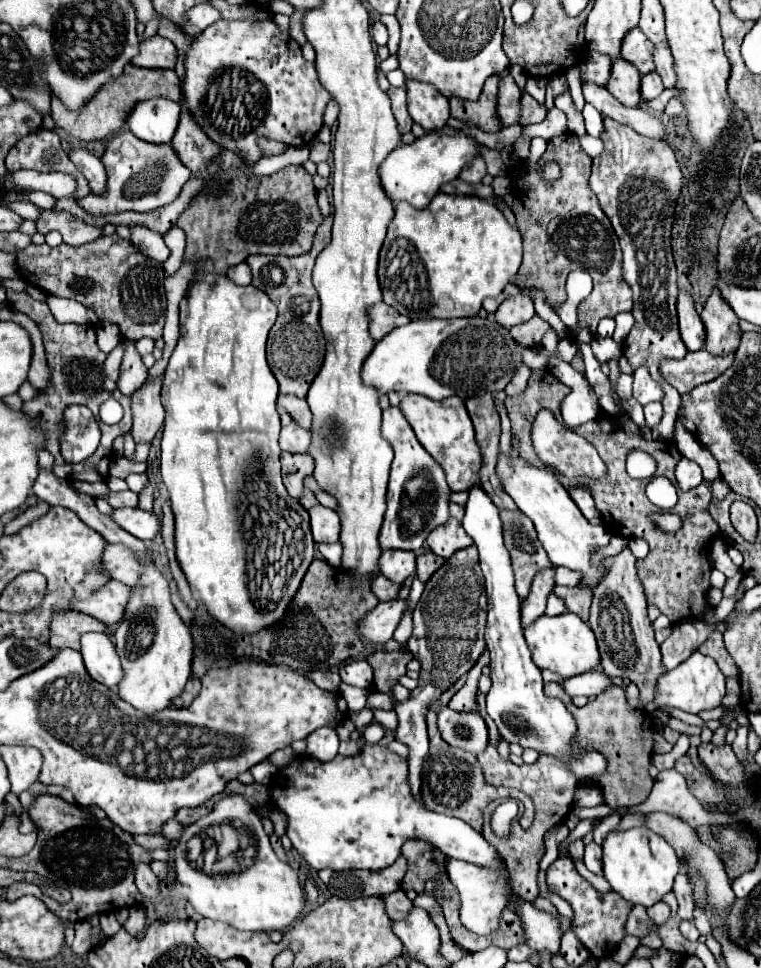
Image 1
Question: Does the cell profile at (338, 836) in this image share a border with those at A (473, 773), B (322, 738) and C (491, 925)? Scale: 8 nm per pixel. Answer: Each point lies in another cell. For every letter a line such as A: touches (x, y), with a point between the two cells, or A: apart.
A: touches (450, 815)
B: touches (319, 760)
C: touches (476, 863)

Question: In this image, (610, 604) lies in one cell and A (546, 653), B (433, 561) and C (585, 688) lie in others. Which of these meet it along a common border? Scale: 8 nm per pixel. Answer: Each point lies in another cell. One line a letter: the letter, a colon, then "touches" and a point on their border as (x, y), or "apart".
A: touches (596, 641)
B: apart
C: touches (605, 673)

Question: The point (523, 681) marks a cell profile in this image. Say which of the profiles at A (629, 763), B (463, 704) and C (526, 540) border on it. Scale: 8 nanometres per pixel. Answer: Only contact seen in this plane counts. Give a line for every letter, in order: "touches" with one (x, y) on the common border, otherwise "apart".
A: touches (576, 730)
B: touches (489, 655)
C: touches (509, 556)

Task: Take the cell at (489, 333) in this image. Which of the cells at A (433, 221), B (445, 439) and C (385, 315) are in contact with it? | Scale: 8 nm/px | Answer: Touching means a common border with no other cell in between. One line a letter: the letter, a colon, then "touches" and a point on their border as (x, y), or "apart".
A: touches (444, 318)
B: touches (434, 399)
C: touches (391, 331)

